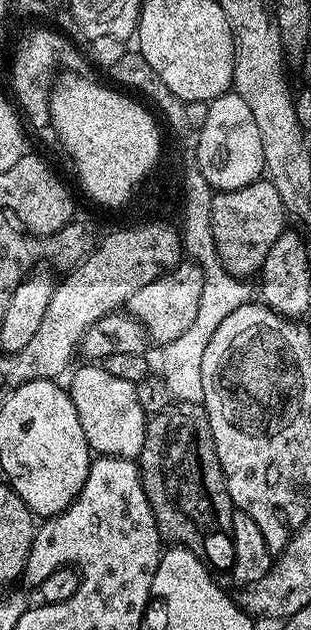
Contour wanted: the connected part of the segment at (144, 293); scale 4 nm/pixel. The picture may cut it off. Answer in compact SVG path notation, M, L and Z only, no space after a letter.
M185 261L177 267L175 273L162 276L161 279L144 285L127 304L134 319L145 326L146 332L154 344L166 345L182 336L191 326L199 308L202 296L204 273L197 262Z

